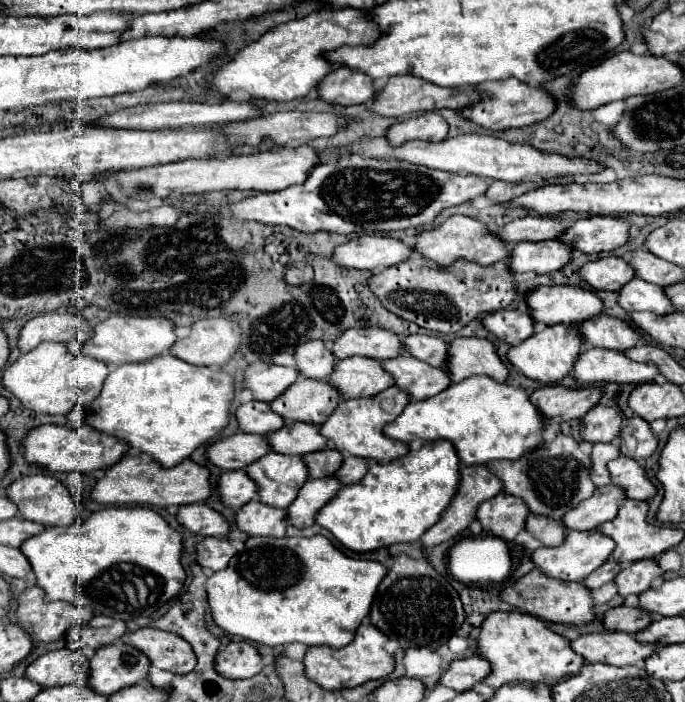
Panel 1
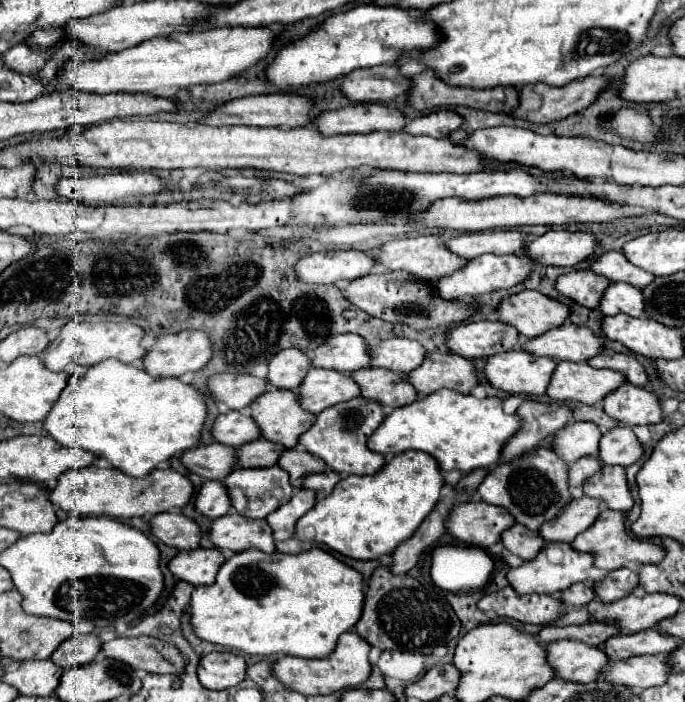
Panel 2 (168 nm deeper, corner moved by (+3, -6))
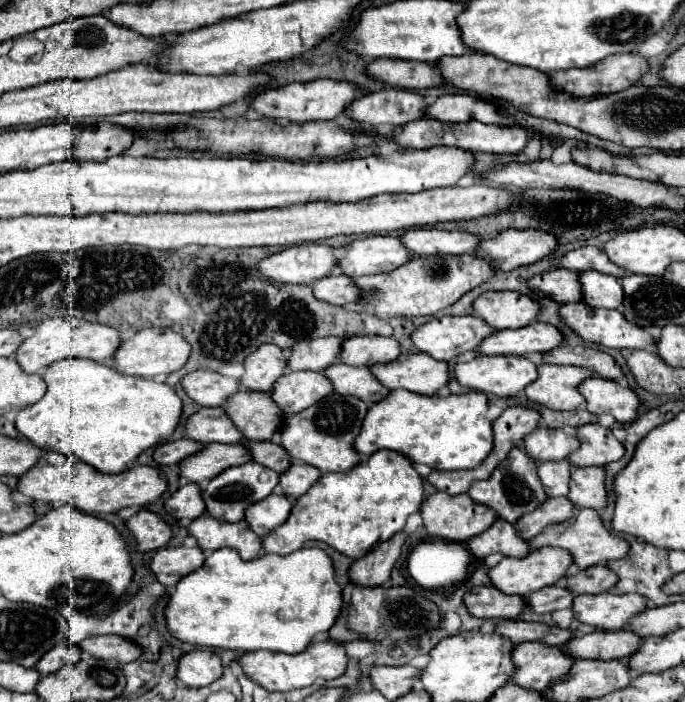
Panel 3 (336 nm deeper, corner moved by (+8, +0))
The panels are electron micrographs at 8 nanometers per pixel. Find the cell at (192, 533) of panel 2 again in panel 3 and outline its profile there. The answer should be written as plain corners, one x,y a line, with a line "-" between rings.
139,510
125,522
127,530
137,542
139,552
153,552
165,548
171,540
171,528
153,512

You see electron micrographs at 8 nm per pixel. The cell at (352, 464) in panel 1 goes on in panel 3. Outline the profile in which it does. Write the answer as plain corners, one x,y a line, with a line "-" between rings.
293,462
289,466
289,470
285,474
279,476
279,486
277,490
281,488
281,494
287,496
291,502
297,500
301,494
305,494
305,490
317,482
317,478
321,476
321,472
313,470
313,466
305,466
305,464
299,464
299,462

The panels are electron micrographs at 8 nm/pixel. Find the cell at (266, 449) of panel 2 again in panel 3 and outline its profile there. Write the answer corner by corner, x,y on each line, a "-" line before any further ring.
207,444
205,450
199,450
179,462
181,480
203,484
213,480
217,474
231,466
241,466
251,460
251,454
245,452
245,446
233,444

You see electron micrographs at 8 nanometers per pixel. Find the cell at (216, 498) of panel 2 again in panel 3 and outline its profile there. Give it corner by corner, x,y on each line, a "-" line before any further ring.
183,484
177,492
173,492
163,508
177,520
195,520
205,514
205,502
201,502
201,486
197,484

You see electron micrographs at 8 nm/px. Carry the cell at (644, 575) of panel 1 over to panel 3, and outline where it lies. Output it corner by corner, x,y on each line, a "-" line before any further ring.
591,566
585,570
579,570
577,574
569,574
565,576
567,580
567,588
573,594
601,594
611,590
617,584
617,576
613,574
613,570
609,570
607,566

